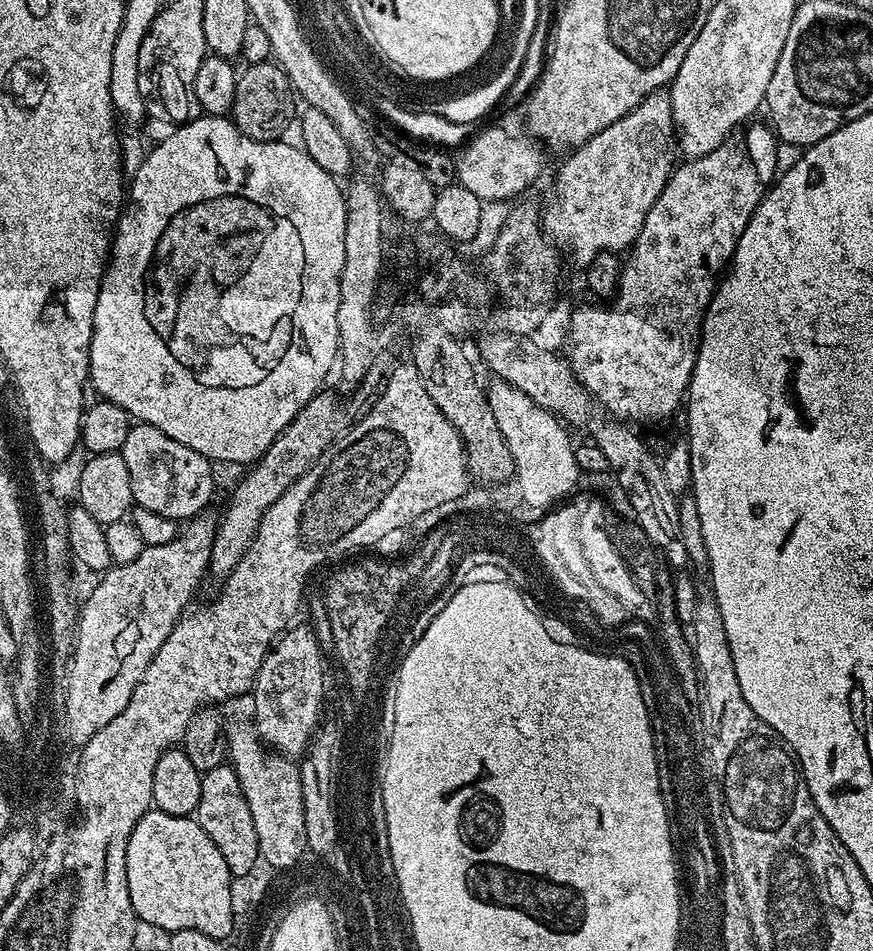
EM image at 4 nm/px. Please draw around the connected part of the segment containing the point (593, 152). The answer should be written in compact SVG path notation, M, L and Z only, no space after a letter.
M664 90L651 92L637 108L630 110L630 114L618 118L618 122L606 126L606 130L594 134L594 138L571 149L565 156L568 157L564 165L556 172L552 197L548 205L542 208L542 231L545 237L561 253L567 256L568 252L569 258L580 266L589 264L599 252L620 254L631 249L646 222L646 214L650 214L650 206L654 206L662 194L677 163L678 140L674 135L671 95Z

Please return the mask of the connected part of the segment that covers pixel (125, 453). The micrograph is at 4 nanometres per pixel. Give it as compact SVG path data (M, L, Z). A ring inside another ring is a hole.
M136 422L130 434L126 434L126 442L119 454L130 473L135 507L154 510L154 514L162 514L162 518L177 522L187 522L207 509L204 507L212 500L216 476L212 473L213 461L198 454L198 450L190 450L190 446L174 442L170 434L162 434L162 430L154 426Z

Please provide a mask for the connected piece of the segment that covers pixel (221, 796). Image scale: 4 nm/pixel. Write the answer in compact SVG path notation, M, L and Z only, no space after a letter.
M223 762L216 769L203 773L200 781L202 798L198 798L194 819L200 823L202 830L206 830L206 834L210 834L210 842L218 846L232 877L248 876L260 860L260 847L258 834L254 831L254 817L246 803L246 794L242 794L242 782L238 782L235 768L231 763Z

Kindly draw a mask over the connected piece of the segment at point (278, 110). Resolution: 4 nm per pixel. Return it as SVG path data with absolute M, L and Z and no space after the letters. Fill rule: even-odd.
M275 62L249 64L236 77L234 106L230 119L236 129L255 140L280 140L297 115L297 97L283 68ZM293 115L293 116L292 116Z

